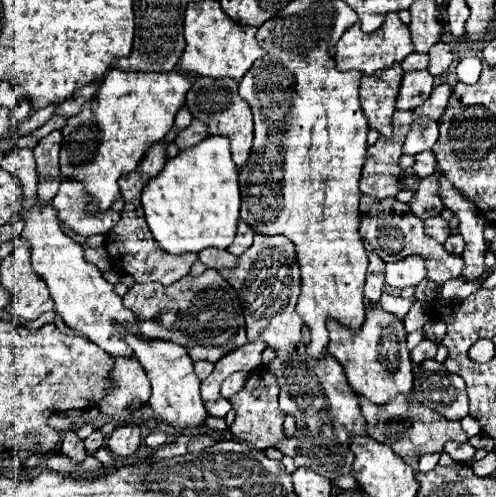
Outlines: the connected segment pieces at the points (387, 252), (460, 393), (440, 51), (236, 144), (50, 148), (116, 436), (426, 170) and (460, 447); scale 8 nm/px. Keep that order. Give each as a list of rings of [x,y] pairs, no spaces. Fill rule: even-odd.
[[[402,210],[400,214],[388,212],[386,216],[384,214],[362,214],[362,218],[360,218],[360,236],[372,244],[372,248],[378,252],[378,256],[384,262],[400,260],[400,258],[406,258],[410,254],[422,256],[426,260],[426,270],[432,270],[432,272],[428,272],[428,278],[432,282],[438,282],[438,284],[444,284],[444,282],[460,276],[462,270],[464,270],[462,256],[448,254],[440,242],[430,238],[424,232],[424,220],[416,218],[412,214],[412,210],[408,210],[408,212]]]
[[[424,360],[414,366],[412,396],[418,402],[430,404],[448,420],[462,420],[468,414],[468,396],[464,380],[452,374],[436,360]]]
[[[436,42],[428,54],[430,54],[428,72],[432,76],[440,76],[440,74],[448,72],[448,68],[454,60],[454,54],[452,54],[452,48],[450,48],[448,42]]]
[[[196,76],[192,82],[192,88],[186,94],[186,108],[192,112],[194,118],[208,124],[208,134],[224,134],[230,138],[232,160],[238,168],[242,168],[252,148],[254,124],[252,124],[250,106],[238,94],[238,82],[232,82],[232,78]]]
[[[54,130],[46,138],[42,138],[36,148],[34,148],[34,158],[38,164],[38,176],[48,178],[48,176],[60,176],[58,172],[58,152],[60,152],[60,142],[62,142],[62,132]]]
[[[138,424],[118,426],[108,438],[108,448],[116,458],[132,456],[138,446],[140,446],[140,426]]]
[[[430,150],[416,154],[414,172],[416,172],[420,178],[426,178],[426,176],[434,174],[434,172],[436,172],[436,156],[434,156]]]
[[[448,442],[446,446],[444,446],[444,452],[448,452],[456,462],[462,462],[462,464],[466,464],[466,462],[470,462],[472,458],[474,458],[474,454],[476,454],[476,450],[466,442],[466,444],[456,444],[456,442]]]

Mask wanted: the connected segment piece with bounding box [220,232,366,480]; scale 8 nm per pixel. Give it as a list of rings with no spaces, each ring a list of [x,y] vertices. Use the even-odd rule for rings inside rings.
[[[256,234],[254,244],[240,256],[236,268],[224,268],[222,278],[236,290],[246,322],[248,340],[264,340],[266,346],[274,348],[276,358],[266,364],[266,370],[276,374],[280,382],[280,408],[296,418],[296,432],[276,448],[294,458],[296,466],[306,466],[318,474],[334,480],[348,476],[352,466],[350,438],[366,434],[364,418],[354,390],[348,386],[342,366],[324,350],[320,358],[306,354],[302,342],[302,318],[296,314],[296,302],[300,294],[300,268],[296,266],[296,248],[282,234],[264,236]]]

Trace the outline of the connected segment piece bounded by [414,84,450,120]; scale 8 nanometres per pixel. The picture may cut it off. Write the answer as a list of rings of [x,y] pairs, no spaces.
[[[440,84],[438,88],[432,90],[430,98],[422,106],[418,106],[414,110],[414,114],[416,116],[428,116],[432,120],[438,120],[444,114],[444,110],[446,110],[448,98],[450,98],[450,86],[448,84]]]

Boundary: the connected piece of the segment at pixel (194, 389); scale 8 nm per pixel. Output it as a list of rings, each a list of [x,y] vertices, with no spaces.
[[[128,334],[128,346],[132,346],[134,358],[148,374],[148,380],[152,384],[152,398],[148,402],[158,414],[158,418],[166,420],[178,432],[182,432],[184,428],[200,426],[208,412],[200,400],[200,380],[194,374],[194,364],[192,358],[188,358],[188,352],[174,342],[132,338],[132,334]]]

